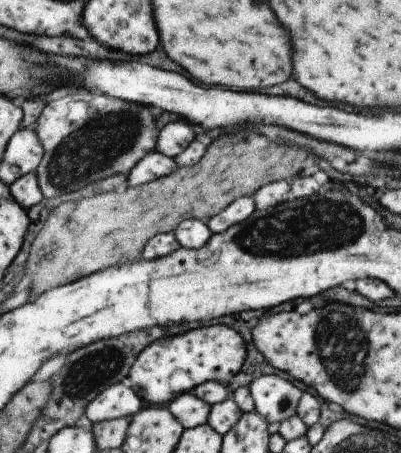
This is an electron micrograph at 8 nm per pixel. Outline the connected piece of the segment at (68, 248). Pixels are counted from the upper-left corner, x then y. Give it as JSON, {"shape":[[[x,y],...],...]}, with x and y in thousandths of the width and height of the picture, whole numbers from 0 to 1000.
{"shape":[[[599,285],[599,289],[584,289],[574,298],[549,302],[539,316],[524,316],[519,333],[479,369],[441,369],[426,384],[392,397],[339,413],[319,411],[309,426],[254,424],[217,437],[137,453],[122,466],[120,479],[92,510],[92,519],[82,523],[60,583],[62,605],[75,607],[67,664],[80,664],[85,656],[122,638],[170,625],[170,616],[190,620],[229,598],[279,589],[279,581],[304,581],[324,567],[339,567],[349,558],[359,532],[369,532],[389,514],[439,506],[451,488],[486,483],[514,492],[576,444],[603,433],[628,433],[646,413],[673,404],[673,400],[708,395],[723,404],[738,391],[733,377],[748,373],[758,347],[763,347],[763,333],[743,338],[733,327],[683,320],[683,316],[663,311],[658,302],[643,302],[623,285]]]}

